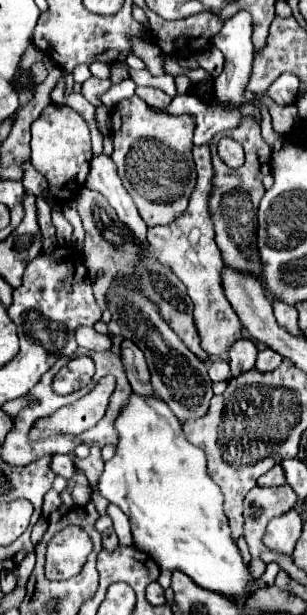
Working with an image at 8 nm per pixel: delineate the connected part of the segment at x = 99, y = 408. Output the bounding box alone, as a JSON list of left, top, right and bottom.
[31,376,115,440]

